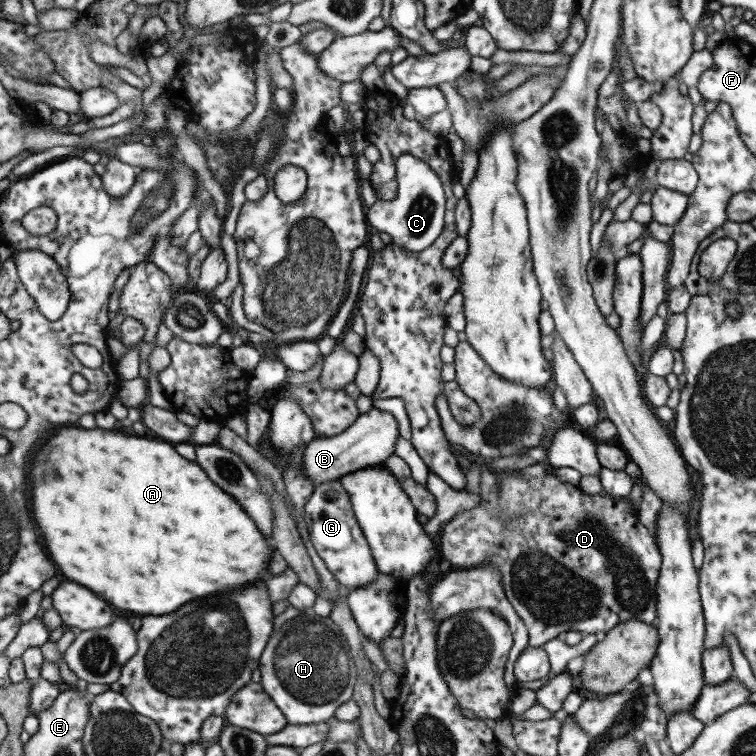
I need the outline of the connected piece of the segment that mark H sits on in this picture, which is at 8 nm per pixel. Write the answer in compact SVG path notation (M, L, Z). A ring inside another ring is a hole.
M302 613L289 618L270 633L258 660L260 683L263 692L275 703L287 724L313 724L333 717L335 709L351 699L356 671L348 644L340 630L329 618L319 618L315 614Z

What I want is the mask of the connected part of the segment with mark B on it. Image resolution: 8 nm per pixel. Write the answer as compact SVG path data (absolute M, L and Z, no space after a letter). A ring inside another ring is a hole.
M372 407L369 412L360 414L343 432L309 441L301 456L304 472L314 486L339 480L342 475L384 462L393 453L397 435L399 432L394 417L389 412Z

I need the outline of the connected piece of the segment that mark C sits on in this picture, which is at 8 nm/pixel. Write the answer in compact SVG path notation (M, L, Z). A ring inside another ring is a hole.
M403 154L396 158L396 196L393 200L377 199L370 207L365 207L365 218L369 226L378 232L386 232L391 242L404 249L419 252L427 248L442 231L445 195L437 174L419 158Z

